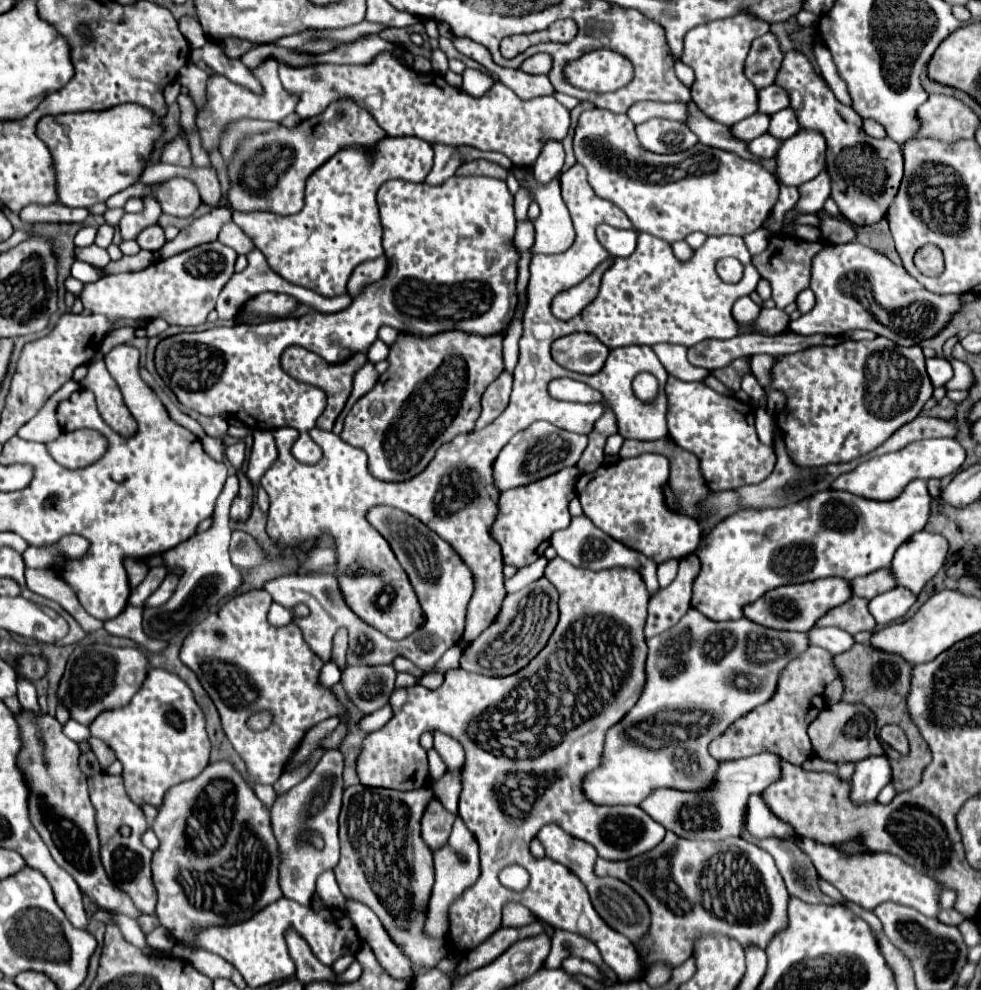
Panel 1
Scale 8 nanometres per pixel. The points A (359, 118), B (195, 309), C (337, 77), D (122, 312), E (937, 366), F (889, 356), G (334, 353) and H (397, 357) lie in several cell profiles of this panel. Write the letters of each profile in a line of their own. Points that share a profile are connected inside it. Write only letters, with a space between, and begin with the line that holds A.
A
B D
C
E
F
G
H

